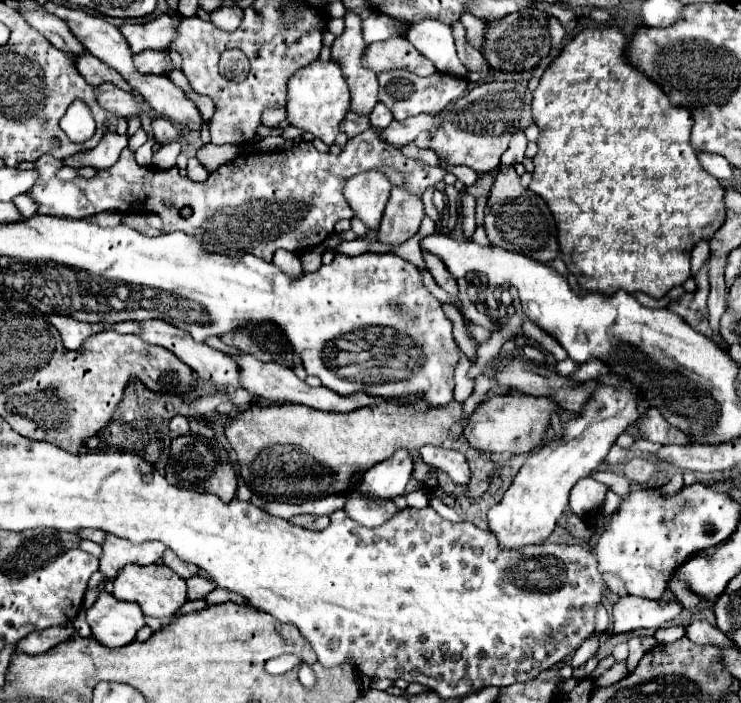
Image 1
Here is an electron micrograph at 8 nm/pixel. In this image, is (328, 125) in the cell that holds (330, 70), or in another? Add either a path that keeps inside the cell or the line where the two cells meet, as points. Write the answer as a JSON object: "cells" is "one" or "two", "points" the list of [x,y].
{"cells":"one","points":[[313,117]]}

